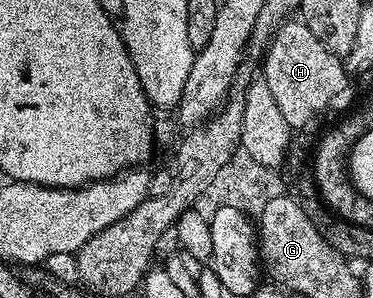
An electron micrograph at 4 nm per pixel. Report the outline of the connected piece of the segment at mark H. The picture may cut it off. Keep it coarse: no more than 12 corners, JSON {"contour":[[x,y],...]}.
{"contour":[[291,18],[264,79],[291,130],[351,107],[351,73]]}

